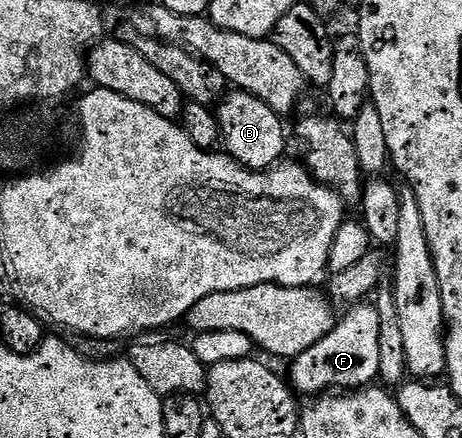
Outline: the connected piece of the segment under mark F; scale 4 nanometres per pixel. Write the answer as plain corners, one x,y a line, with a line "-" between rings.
362,301
348,308
349,316
338,322
327,337
296,355
288,364
288,382
298,396
320,397
334,389
360,389
379,379
379,313
374,304

